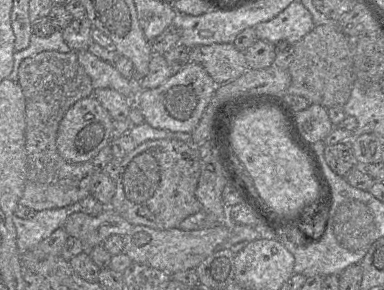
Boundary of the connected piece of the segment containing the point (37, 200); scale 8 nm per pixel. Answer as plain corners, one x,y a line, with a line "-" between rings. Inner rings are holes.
43,51
20,63
18,83
26,101
27,158
27,179
19,204
41,211
79,202
91,195
94,166
91,161
70,163
64,160
57,150
56,138
59,124
68,109
80,99
93,95
90,77
78,62
77,52

